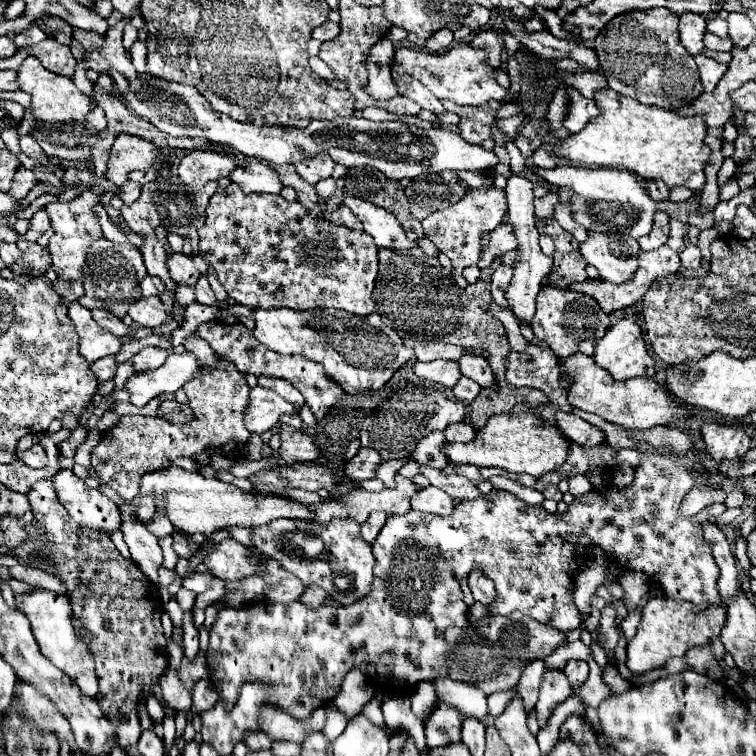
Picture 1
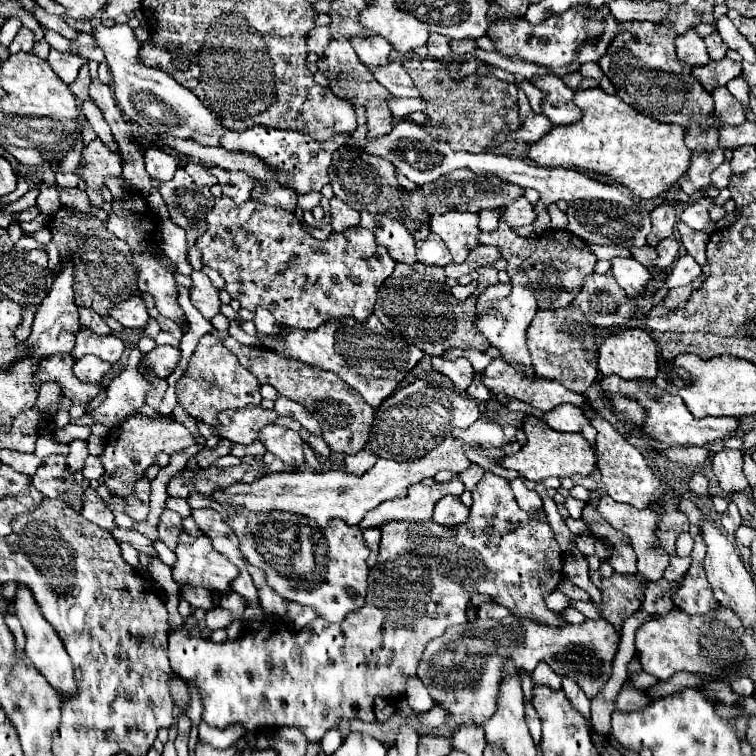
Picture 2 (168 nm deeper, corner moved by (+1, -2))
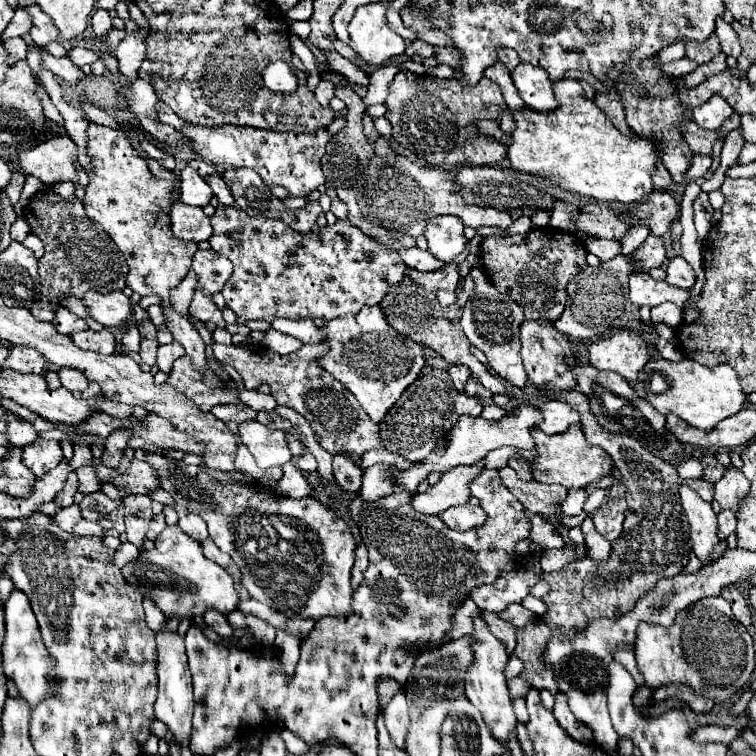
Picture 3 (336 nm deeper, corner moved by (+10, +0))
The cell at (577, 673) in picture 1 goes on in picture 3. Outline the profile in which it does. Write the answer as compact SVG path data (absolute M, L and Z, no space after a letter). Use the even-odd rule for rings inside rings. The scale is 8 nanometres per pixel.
M562 693L556 695L554 715L556 715L560 727L562 727L570 737L574 737L574 739L578 739L578 741L584 741L584 739L582 739L582 733L580 733L580 723L578 723L578 719L574 719L574 715L572 715L572 711L570 711L570 707L568 707L568 699L566 699L566 695L562 695Z

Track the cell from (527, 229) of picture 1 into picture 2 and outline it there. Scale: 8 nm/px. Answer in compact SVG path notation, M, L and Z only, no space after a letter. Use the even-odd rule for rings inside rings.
M517 269L517 273L513 275L513 291L507 299L499 301L495 305L495 309L491 309L489 313L477 317L477 329L491 341L493 347L497 347L499 351L503 351L503 357L509 363L521 363L521 365L531 365L531 357L525 345L525 331L527 325L531 323L531 317L535 317L537 311L537 299L535 299L535 287L529 285L529 277L523 269Z

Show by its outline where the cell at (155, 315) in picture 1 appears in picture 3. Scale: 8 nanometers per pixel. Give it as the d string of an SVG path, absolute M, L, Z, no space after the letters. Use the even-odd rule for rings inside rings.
M88 291L82 301L88 309L88 315L104 327L116 327L130 315L130 299L122 291L104 295L98 291Z

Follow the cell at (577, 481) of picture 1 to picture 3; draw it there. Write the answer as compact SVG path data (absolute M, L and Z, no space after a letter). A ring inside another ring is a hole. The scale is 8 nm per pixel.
M576 489L576 491L568 491L568 499L562 503L562 511L566 515L578 515L586 503L588 493L584 489Z

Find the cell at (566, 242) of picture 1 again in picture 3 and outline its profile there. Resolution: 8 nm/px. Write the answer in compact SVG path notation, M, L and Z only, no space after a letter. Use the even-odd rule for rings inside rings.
M554 227L532 229L526 235L512 237L490 235L482 239L478 251L490 283L502 293L508 293L510 299L522 307L526 319L546 319L552 323L560 319L566 307L566 285L588 265L586 255L588 251L576 235Z

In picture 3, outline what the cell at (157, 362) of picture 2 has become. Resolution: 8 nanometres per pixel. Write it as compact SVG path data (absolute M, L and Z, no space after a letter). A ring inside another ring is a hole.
M170 343L170 345L160 345L158 347L158 357L156 357L156 365L162 369L162 371L166 371L166 373L170 373L170 369L172 369L172 363L178 359L178 357L182 357L184 355L184 347L180 345L180 343Z

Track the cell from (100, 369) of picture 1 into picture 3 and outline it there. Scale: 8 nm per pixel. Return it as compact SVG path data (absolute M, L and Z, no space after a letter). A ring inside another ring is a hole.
M60 369L58 377L62 381L62 387L66 387L68 391L84 391L88 387L88 379L76 371L76 369Z

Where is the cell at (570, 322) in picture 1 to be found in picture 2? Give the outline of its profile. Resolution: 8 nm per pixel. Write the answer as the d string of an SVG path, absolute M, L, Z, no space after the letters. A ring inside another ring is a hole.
M567 305L563 309L539 309L527 329L527 347L531 353L531 365L533 365L535 373L545 379L555 379L563 387L567 387L575 393L585 393L593 385L593 381L599 377L595 341L597 341L595 327L591 327L587 317L583 317L583 311L575 309L575 305Z

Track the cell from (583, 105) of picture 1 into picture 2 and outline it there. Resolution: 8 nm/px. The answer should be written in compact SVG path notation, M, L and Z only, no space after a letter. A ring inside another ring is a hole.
M557 75L533 77L531 81L547 95L543 101L543 115L549 117L555 125L573 125L581 119L583 111L573 103L575 91L567 87Z

